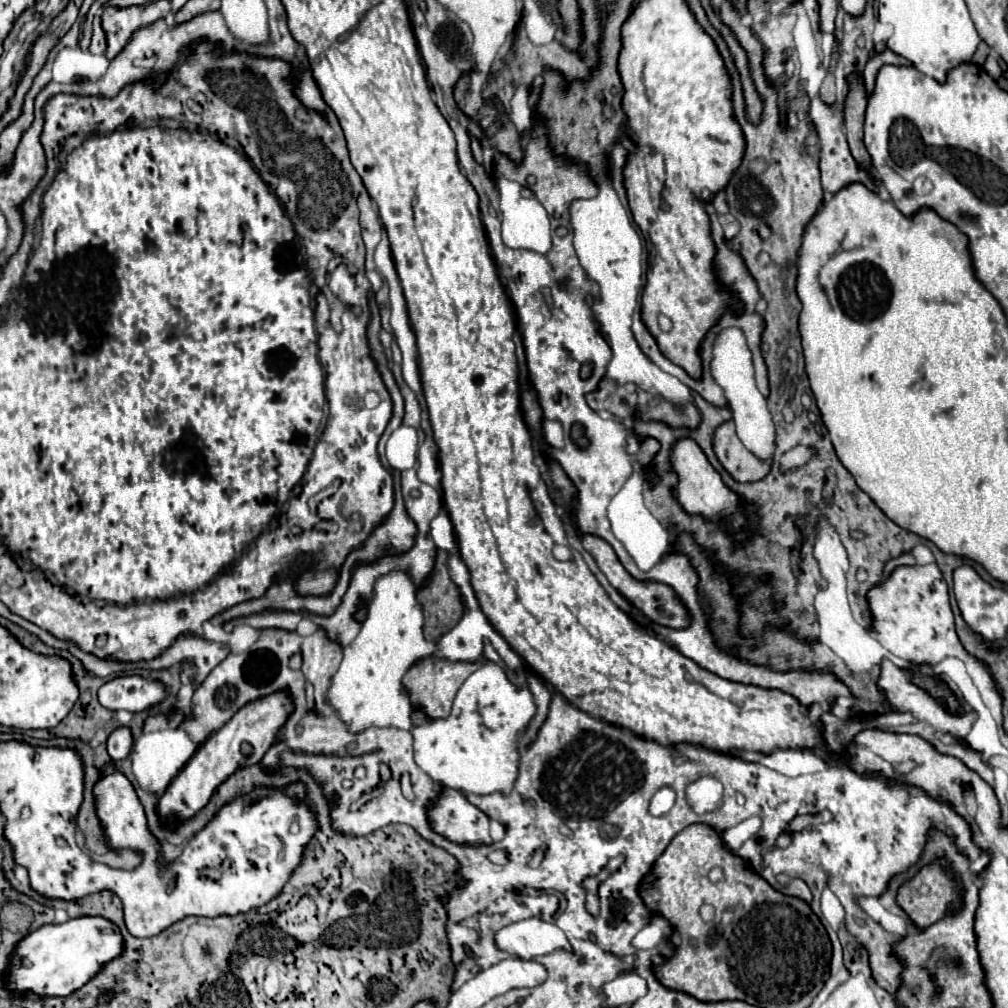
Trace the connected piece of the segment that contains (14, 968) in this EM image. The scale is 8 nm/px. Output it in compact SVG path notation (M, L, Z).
M77 917L61 925L43 925L17 943L15 951L9 957L9 967L3 973L3 983L13 997L23 997L29 991L33 991L39 997L67 997L75 989L85 985L99 971L101 965L105 965L115 955L119 955L121 949L123 949L123 939L119 935L119 929L103 917Z

